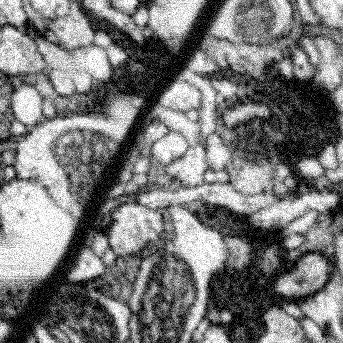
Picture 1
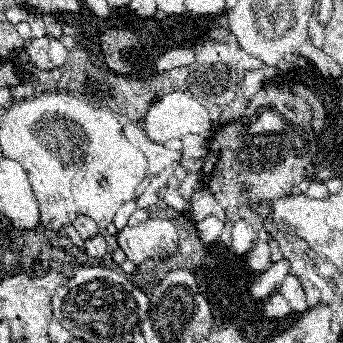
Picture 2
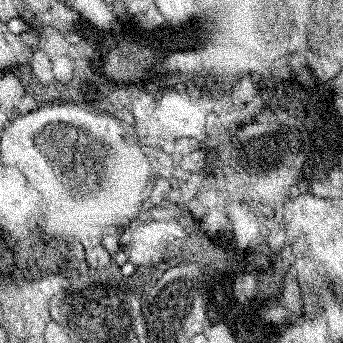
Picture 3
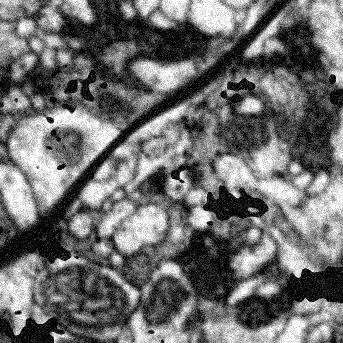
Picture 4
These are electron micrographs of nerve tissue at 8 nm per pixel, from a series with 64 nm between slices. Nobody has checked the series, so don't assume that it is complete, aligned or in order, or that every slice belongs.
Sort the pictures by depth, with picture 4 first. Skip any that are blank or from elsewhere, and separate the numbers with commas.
4, 2, 3, 1

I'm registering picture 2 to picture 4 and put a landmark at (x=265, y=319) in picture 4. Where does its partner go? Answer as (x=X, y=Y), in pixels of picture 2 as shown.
(x=273, y=331)

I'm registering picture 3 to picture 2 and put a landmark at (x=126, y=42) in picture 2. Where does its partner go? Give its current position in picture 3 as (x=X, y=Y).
(x=125, y=46)

